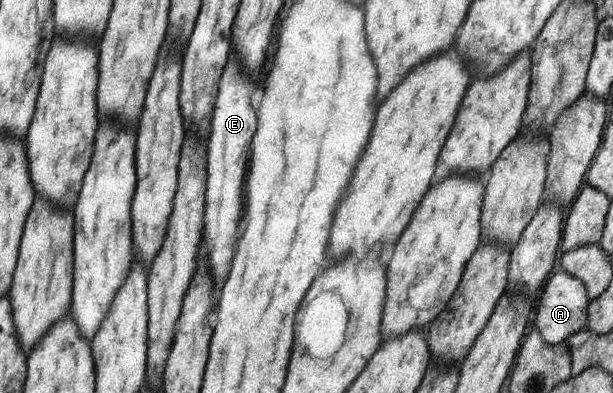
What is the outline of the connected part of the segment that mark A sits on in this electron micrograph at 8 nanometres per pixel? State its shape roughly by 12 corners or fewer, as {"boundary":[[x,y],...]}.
{"boundary":[[566,272],[546,281],[534,328],[544,345],[584,329],[589,299]]}

